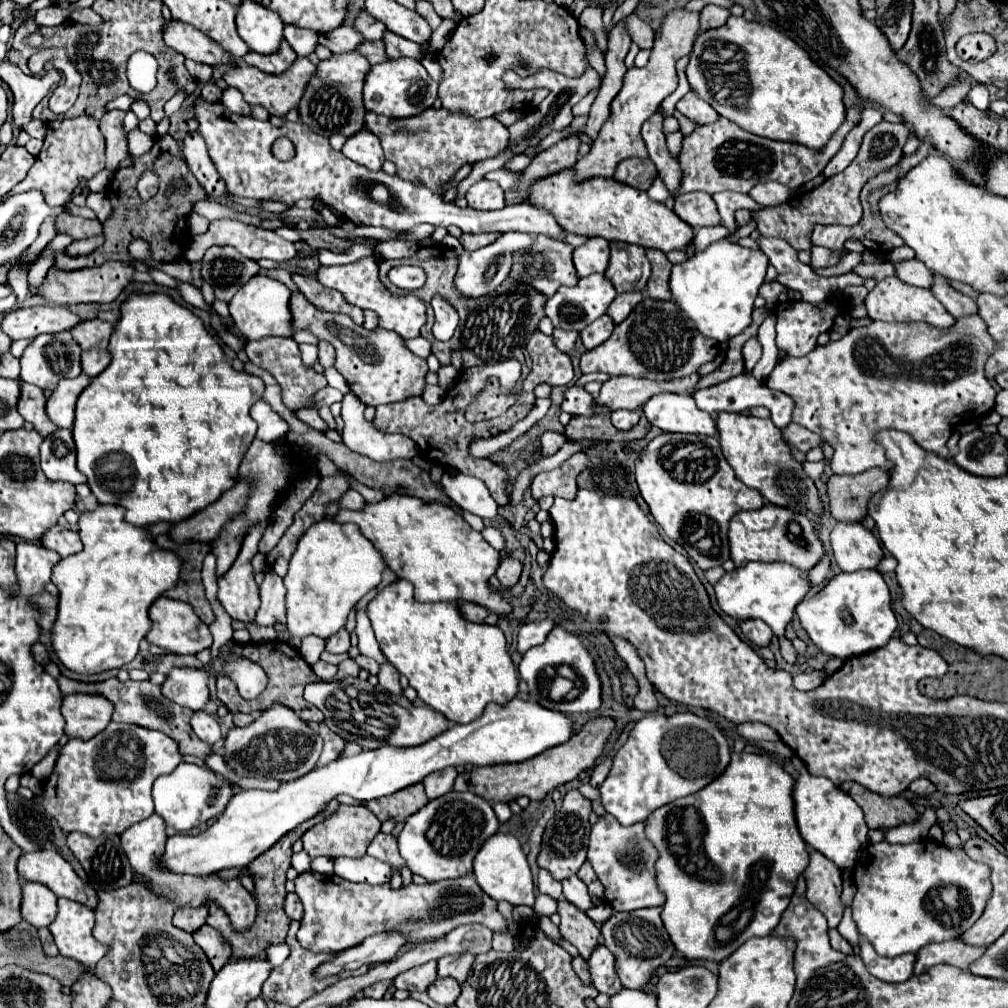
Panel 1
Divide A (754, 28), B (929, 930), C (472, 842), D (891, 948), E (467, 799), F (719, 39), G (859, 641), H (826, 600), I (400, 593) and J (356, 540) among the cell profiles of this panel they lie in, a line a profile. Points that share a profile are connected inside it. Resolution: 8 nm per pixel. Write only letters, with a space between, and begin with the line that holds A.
A F
B D
C E
G H
I
J

